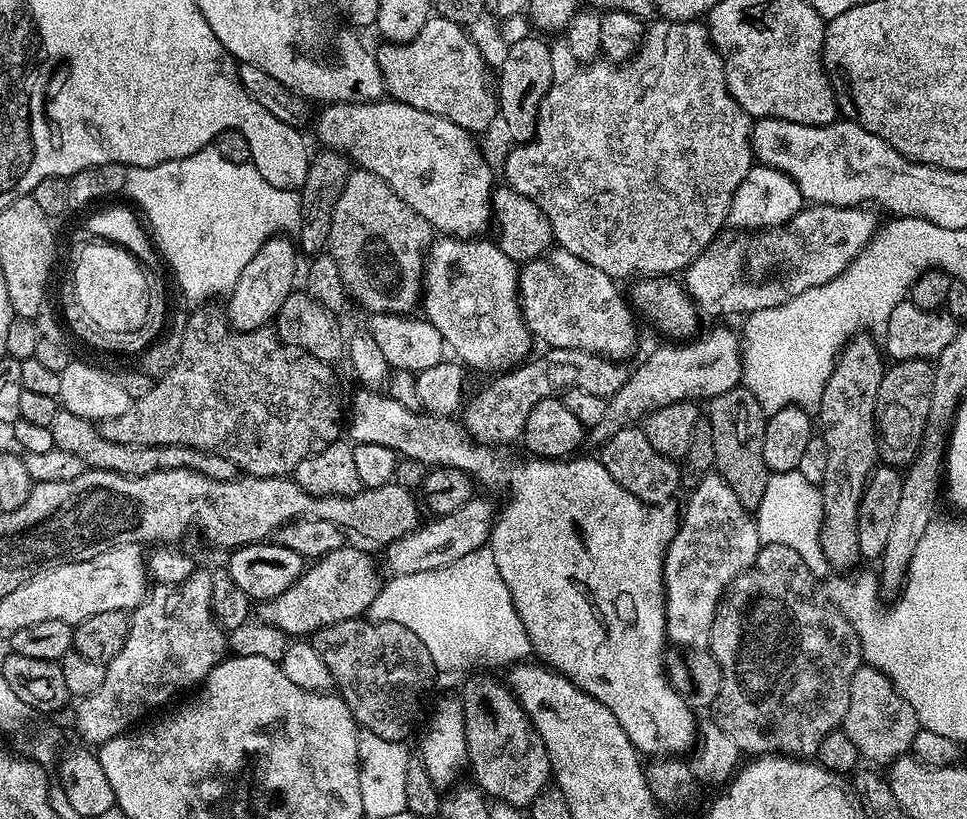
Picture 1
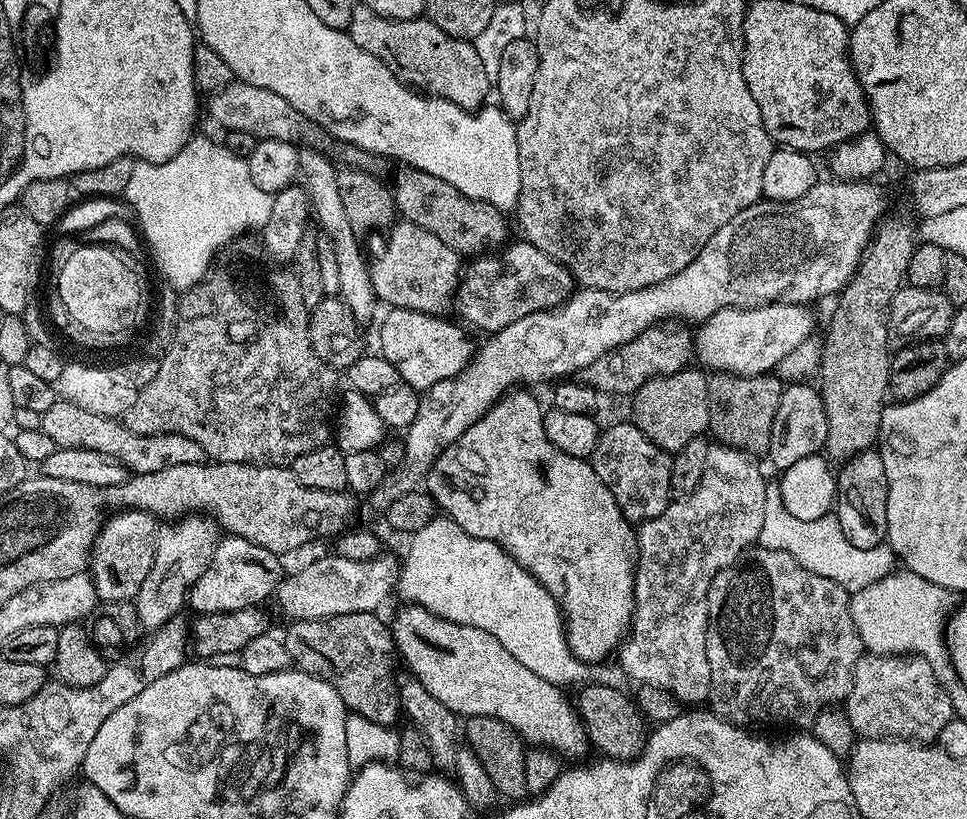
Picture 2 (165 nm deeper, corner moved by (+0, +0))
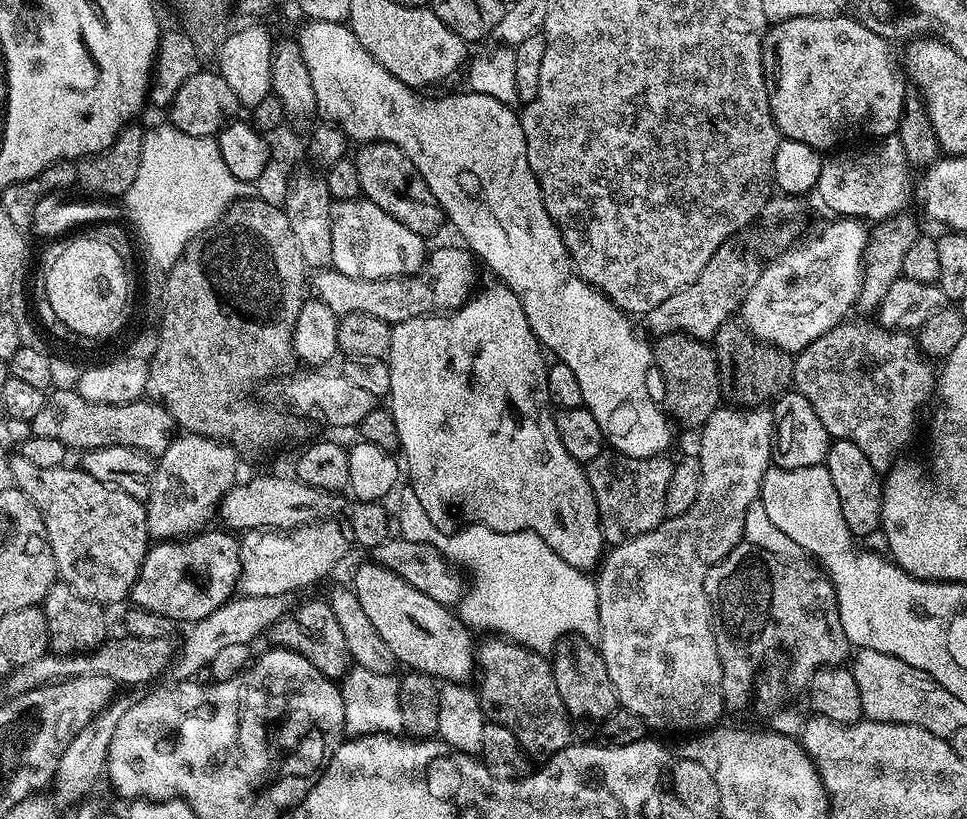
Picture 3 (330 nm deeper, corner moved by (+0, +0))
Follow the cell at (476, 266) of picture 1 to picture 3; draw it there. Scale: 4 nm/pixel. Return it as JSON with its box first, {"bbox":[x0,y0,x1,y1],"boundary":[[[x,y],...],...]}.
{"bbox":[330,198,426,280],"boundary":[[[357,198],[338,200],[332,206],[330,226],[331,267],[350,278],[385,280],[399,276],[413,276],[426,259],[425,237],[414,234],[402,226],[398,218],[390,218],[386,210],[374,206],[374,202]]]}

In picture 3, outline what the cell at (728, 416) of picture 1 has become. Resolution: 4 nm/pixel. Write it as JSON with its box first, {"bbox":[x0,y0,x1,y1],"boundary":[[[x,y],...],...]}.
{"bbox":[714,322,793,406],"boundary":[[[729,322],[722,325],[716,331],[714,337],[716,349],[716,361],[720,371],[720,391],[725,401],[736,406],[764,406],[775,401],[793,383],[793,353],[783,352],[781,348],[775,348],[773,344],[766,344],[764,341],[753,336],[743,323]]]}

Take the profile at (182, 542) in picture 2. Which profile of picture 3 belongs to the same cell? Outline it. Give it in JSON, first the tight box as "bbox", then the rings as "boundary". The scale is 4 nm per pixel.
{"bbox":[146,434,237,542],"boundary":[[[191,434],[173,438],[156,460],[154,486],[146,501],[149,537],[156,542],[178,540],[205,531],[208,519],[217,515],[221,500],[237,483],[236,459],[236,449],[223,440]]]}

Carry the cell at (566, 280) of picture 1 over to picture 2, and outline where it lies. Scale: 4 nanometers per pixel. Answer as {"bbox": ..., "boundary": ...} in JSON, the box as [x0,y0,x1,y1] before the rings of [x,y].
{"bbox":[454,243,572,334],"boundary":[[[509,243],[499,253],[500,257],[496,257],[496,254],[481,255],[469,263],[473,263],[469,268],[467,265],[463,269],[462,279],[456,285],[454,308],[464,315],[465,325],[473,324],[474,327],[481,328],[484,334],[500,332],[510,326],[510,322],[526,318],[526,314],[557,308],[572,295],[572,273],[563,264],[550,259],[530,243],[519,243]]]}

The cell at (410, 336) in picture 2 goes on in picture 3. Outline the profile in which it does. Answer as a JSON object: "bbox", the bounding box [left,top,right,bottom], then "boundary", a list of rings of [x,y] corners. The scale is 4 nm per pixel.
{"bbox":[386,283,606,569],"boundary":[[[491,283],[484,289],[481,287],[455,312],[415,316],[406,322],[391,325],[390,346],[386,357],[390,370],[390,390],[386,397],[386,407],[398,426],[399,451],[404,452],[402,460],[406,465],[407,483],[414,490],[414,494],[418,494],[422,510],[426,510],[430,522],[434,522],[438,530],[454,532],[458,527],[456,519],[460,519],[465,525],[481,524],[495,532],[533,532],[538,534],[538,538],[542,538],[542,542],[546,542],[546,546],[550,546],[550,550],[554,550],[554,554],[558,554],[558,558],[562,558],[562,562],[570,562],[570,566],[575,568],[595,569],[606,552],[606,541],[598,518],[598,502],[588,481],[585,465],[570,458],[570,454],[566,454],[566,446],[562,446],[558,438],[554,405],[548,393],[549,365],[544,364],[545,349],[530,330],[530,322],[526,322],[526,314],[516,295],[505,284]]]}

